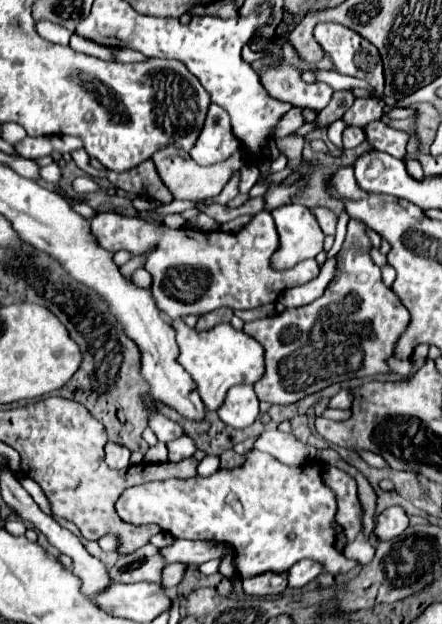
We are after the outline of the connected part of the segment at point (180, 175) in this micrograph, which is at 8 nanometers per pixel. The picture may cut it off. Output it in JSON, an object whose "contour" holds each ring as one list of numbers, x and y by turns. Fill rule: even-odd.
{"contour":[[163,147,151,159,155,161,157,173,163,179,163,183,167,185,167,189,173,193,173,197,183,199,183,201,199,201,199,199,217,197,223,191,223,187,227,185,227,181,233,177,233,173,241,169,243,163,245,163,243,151,237,151,229,159,221,161,221,163,215,163,211,167,201,167,189,157,189,153,177,149,177,147]]}

